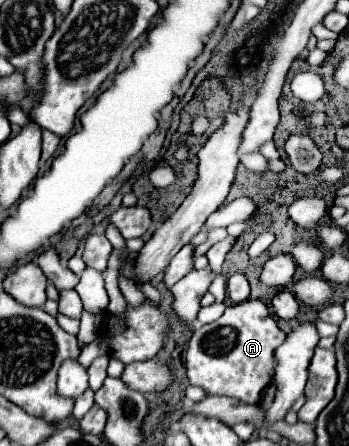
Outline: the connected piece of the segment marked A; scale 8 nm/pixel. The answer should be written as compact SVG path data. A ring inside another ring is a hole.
M245 300L225 308L223 316L193 332L185 354L187 378L193 386L201 386L207 394L231 396L245 404L257 404L259 394L271 384L273 350L283 342L283 332L269 316L261 300Z

